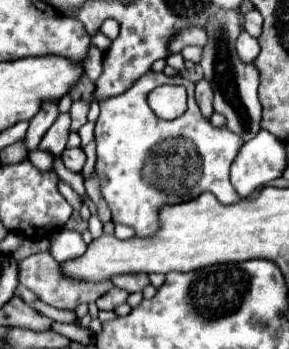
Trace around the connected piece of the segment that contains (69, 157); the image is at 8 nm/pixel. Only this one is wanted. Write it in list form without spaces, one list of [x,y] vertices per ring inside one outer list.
[[[68,148],[62,152],[62,160],[64,160],[64,166],[72,172],[82,172],[84,164],[86,164],[86,154],[82,148]]]

